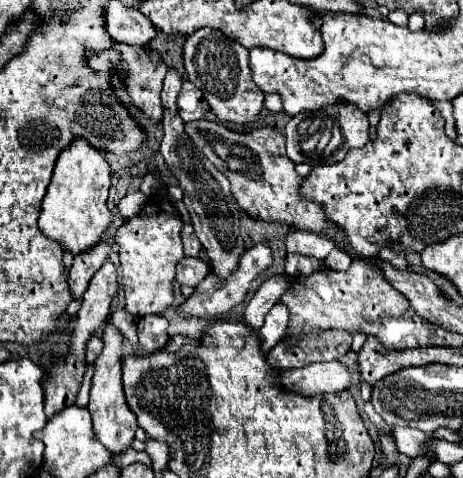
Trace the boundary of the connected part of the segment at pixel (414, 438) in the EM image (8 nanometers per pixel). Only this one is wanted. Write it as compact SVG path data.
M395 427L393 429L393 435L395 435L395 443L397 443L397 449L407 455L407 457L415 457L415 455L425 455L429 459L435 461L435 457L431 453L427 453L421 443L425 439L431 439L429 433L423 433L423 431L415 431L415 429L403 429L403 427Z

